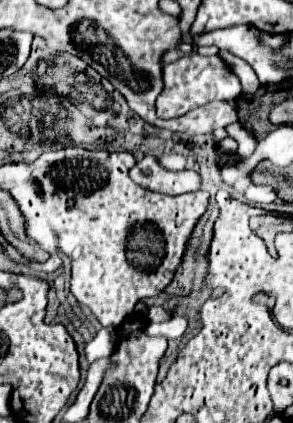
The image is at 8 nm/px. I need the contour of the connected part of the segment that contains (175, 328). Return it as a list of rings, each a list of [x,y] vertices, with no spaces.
[[[173,314],[173,318],[167,320],[167,322],[147,324],[145,326],[145,334],[149,334],[149,336],[165,336],[167,340],[175,340],[175,338],[183,336],[185,328],[187,328],[187,320],[183,316]]]

